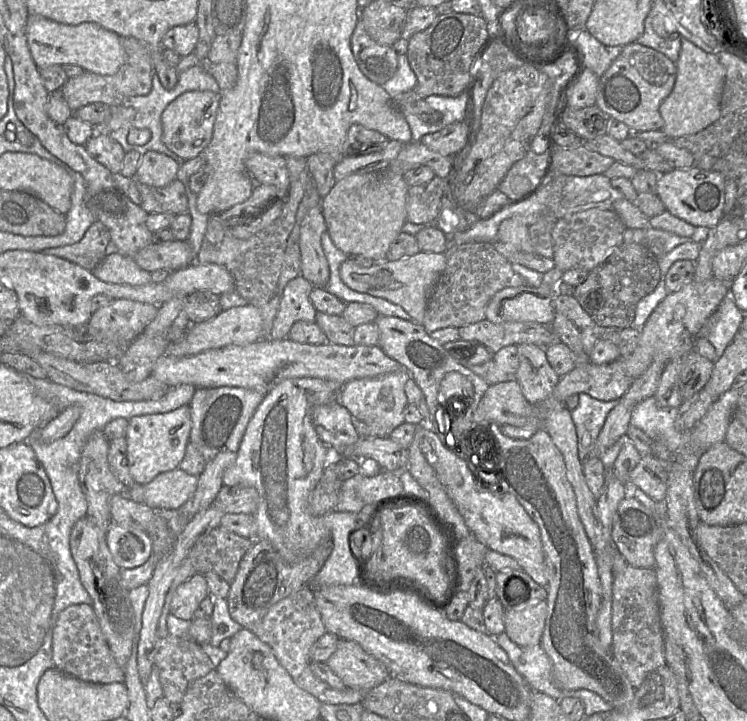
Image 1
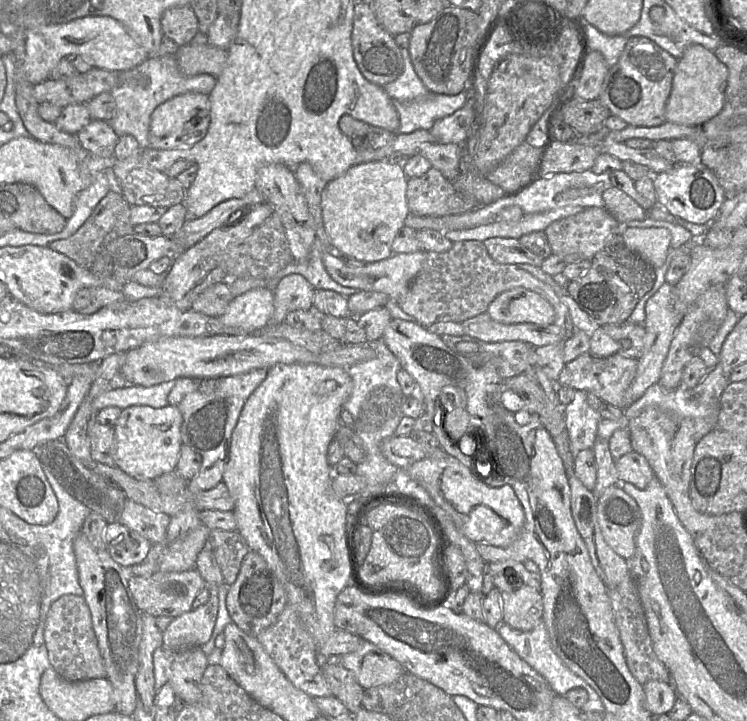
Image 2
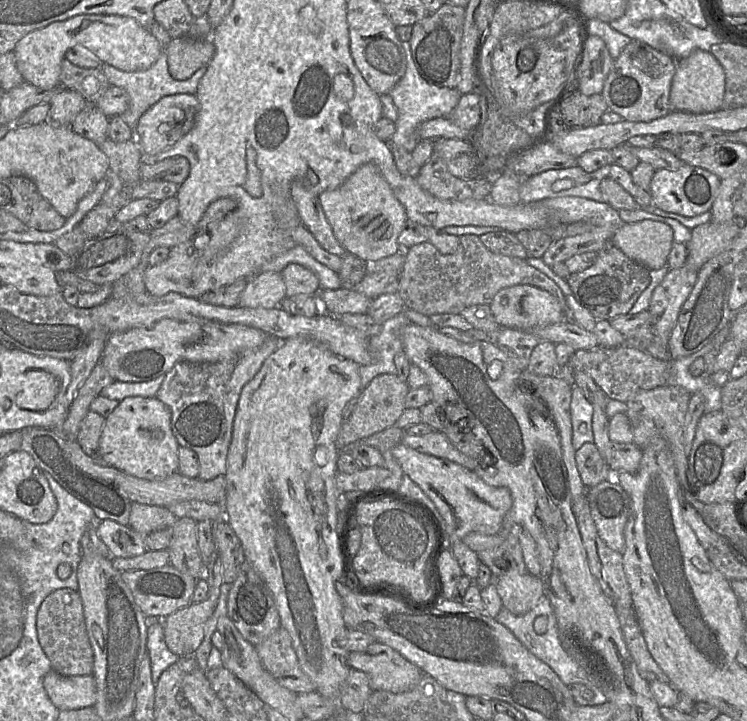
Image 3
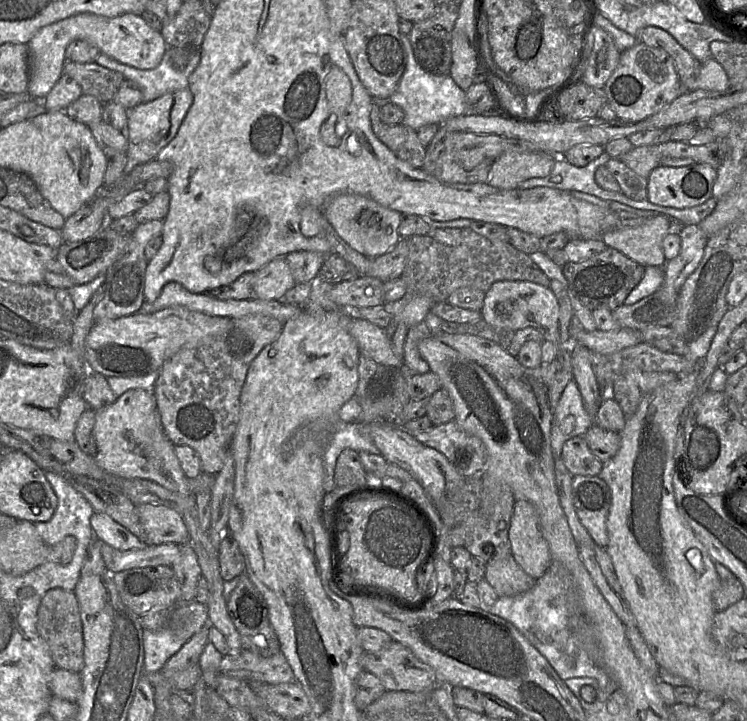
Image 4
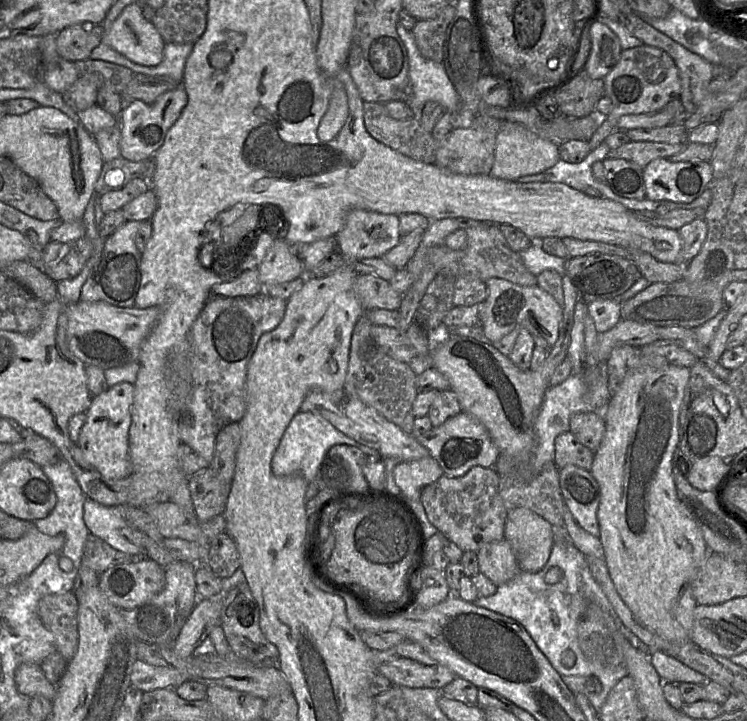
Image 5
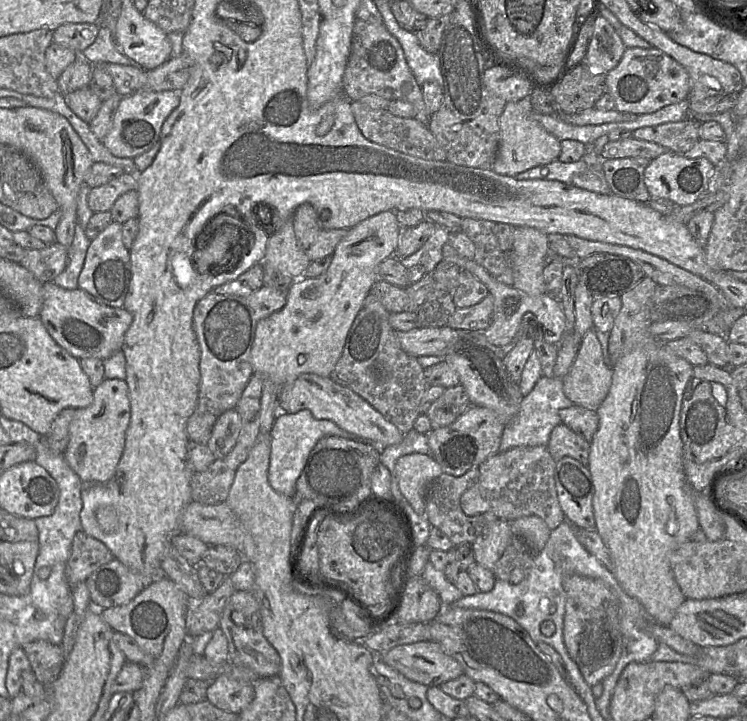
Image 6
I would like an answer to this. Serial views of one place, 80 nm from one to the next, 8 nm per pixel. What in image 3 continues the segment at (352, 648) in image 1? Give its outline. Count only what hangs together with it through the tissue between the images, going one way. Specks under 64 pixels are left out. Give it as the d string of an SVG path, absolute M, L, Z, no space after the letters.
M377 641L365 651L349 653L347 662L367 675L372 690L404 692L416 686L424 674L399 652Z

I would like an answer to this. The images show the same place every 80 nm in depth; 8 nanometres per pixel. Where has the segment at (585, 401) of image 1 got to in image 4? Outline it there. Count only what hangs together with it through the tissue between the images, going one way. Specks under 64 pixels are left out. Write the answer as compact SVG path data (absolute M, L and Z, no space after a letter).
M572 379L553 410L551 446L555 464L557 458L561 457L564 443L573 437L583 437L593 423L591 414L584 406L578 384Z

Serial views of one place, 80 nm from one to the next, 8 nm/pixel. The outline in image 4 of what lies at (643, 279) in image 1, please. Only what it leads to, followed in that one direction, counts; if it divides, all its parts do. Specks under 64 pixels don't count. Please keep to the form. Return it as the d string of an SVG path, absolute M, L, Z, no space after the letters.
M607 246L600 253L582 262L567 262L563 273L576 298L591 311L598 307L617 309L625 304L630 292L642 280L645 267L628 258L620 251Z

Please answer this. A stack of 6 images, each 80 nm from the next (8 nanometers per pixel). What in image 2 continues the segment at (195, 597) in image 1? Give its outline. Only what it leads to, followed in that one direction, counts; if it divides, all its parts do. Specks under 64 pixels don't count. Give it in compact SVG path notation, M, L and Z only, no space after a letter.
M195 568L182 572L155 571L150 576L131 575L128 579L129 590L139 610L155 617L176 617L190 611L193 609L193 600L206 586L204 579Z

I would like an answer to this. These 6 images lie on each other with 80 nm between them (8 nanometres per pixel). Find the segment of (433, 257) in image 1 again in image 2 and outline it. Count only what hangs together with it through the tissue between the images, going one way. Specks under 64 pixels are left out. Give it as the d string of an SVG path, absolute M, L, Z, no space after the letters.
M333 249L322 253L322 262L327 272L339 284L362 291L381 292L391 300L399 301L407 294L410 284L417 276L426 259L426 252L420 250L414 253L392 254L389 258L373 263L366 263L361 268L350 268Z

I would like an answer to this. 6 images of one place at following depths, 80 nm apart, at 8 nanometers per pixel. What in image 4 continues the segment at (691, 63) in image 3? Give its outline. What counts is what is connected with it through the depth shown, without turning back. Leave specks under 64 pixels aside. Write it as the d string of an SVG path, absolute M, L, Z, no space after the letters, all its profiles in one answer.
M713 58L700 64L697 77L690 78L682 84L682 92L702 89L723 93L729 88L730 82L724 68Z

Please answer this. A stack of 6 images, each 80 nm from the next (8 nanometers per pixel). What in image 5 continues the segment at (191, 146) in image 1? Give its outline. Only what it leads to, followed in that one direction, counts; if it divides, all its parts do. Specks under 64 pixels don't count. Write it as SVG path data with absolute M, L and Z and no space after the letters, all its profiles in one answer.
M184 88L174 89L159 95L151 102L134 100L126 102L120 114L120 152L121 158L133 162L152 160L163 144L166 134L177 121L188 101Z

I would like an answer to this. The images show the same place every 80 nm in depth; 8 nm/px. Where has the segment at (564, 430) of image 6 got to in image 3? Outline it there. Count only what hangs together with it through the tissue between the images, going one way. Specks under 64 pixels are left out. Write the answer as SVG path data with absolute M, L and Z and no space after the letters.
M585 443L575 452L575 461L581 480L591 488L612 477L611 470L599 453L595 443Z

